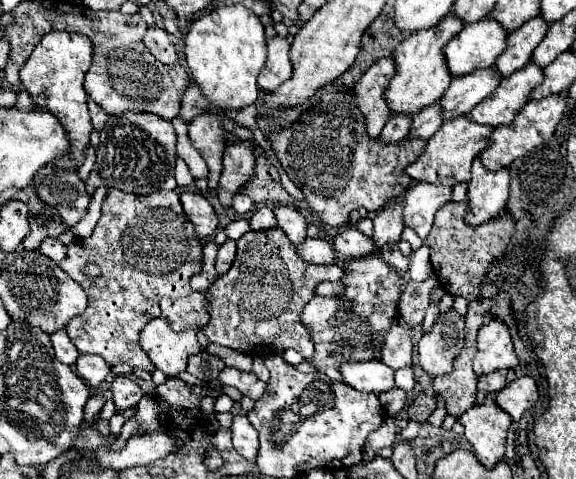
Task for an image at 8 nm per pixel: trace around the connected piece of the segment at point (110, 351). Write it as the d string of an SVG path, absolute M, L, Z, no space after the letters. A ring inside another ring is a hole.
M111 188L103 200L101 218L93 234L89 238L77 238L73 244L69 244L67 258L59 264L61 270L67 272L89 296L87 310L67 324L71 342L81 350L81 354L97 354L109 366L129 364L153 372L155 368L147 366L147 354L139 346L139 332L151 318L163 318L171 322L173 328L203 328L209 322L206 293L193 292L189 286L189 278L201 270L201 258L201 240L187 220L177 192L161 190L151 196L135 196ZM89 262L95 262L101 268L101 278L89 280L83 276L81 270Z

